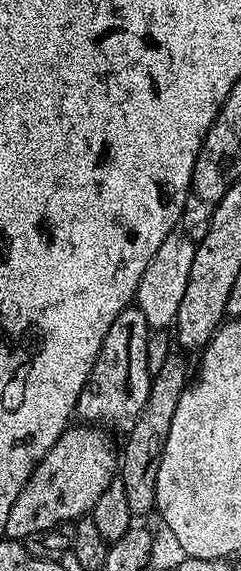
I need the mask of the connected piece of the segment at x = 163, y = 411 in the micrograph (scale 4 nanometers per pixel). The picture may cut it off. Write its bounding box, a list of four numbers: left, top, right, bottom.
[118,352,189,516]

